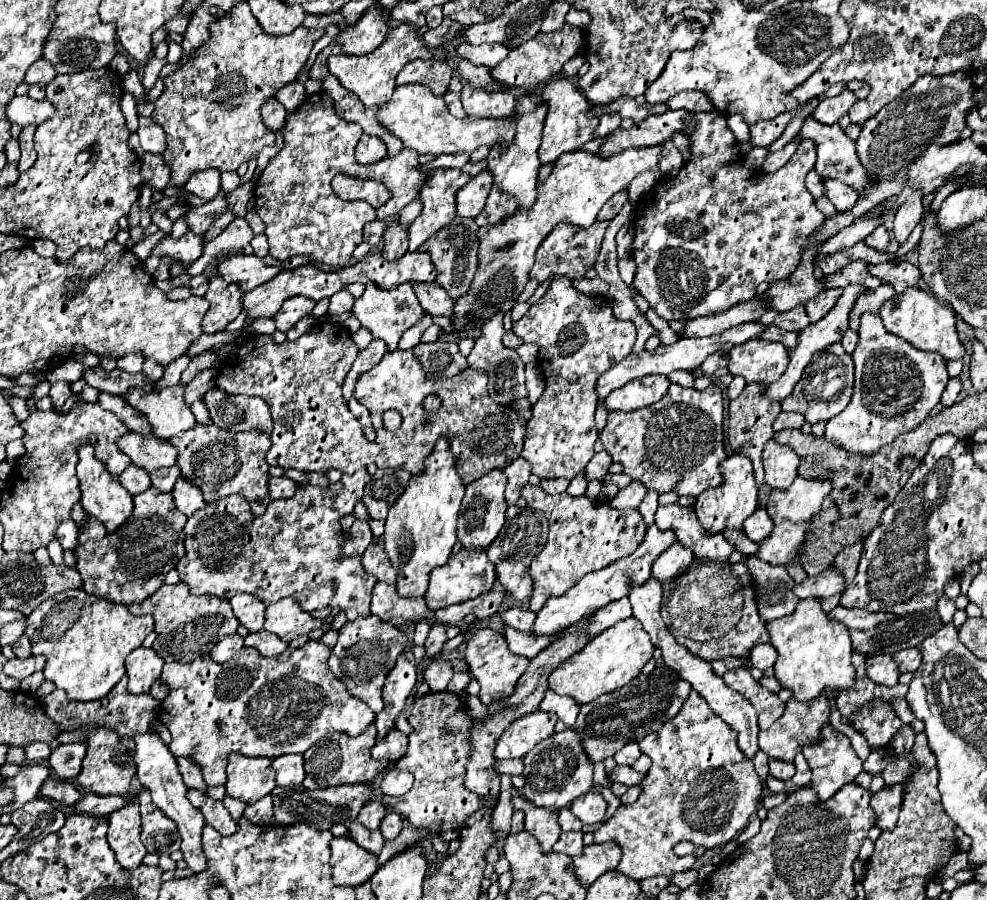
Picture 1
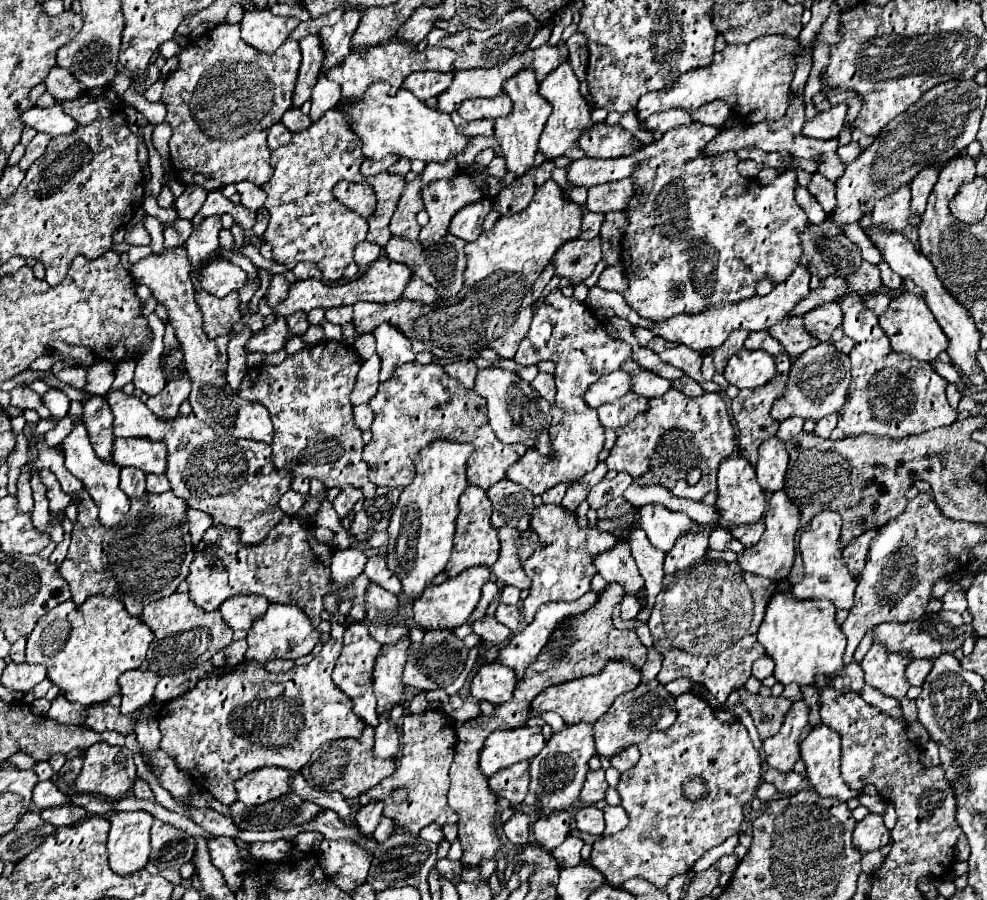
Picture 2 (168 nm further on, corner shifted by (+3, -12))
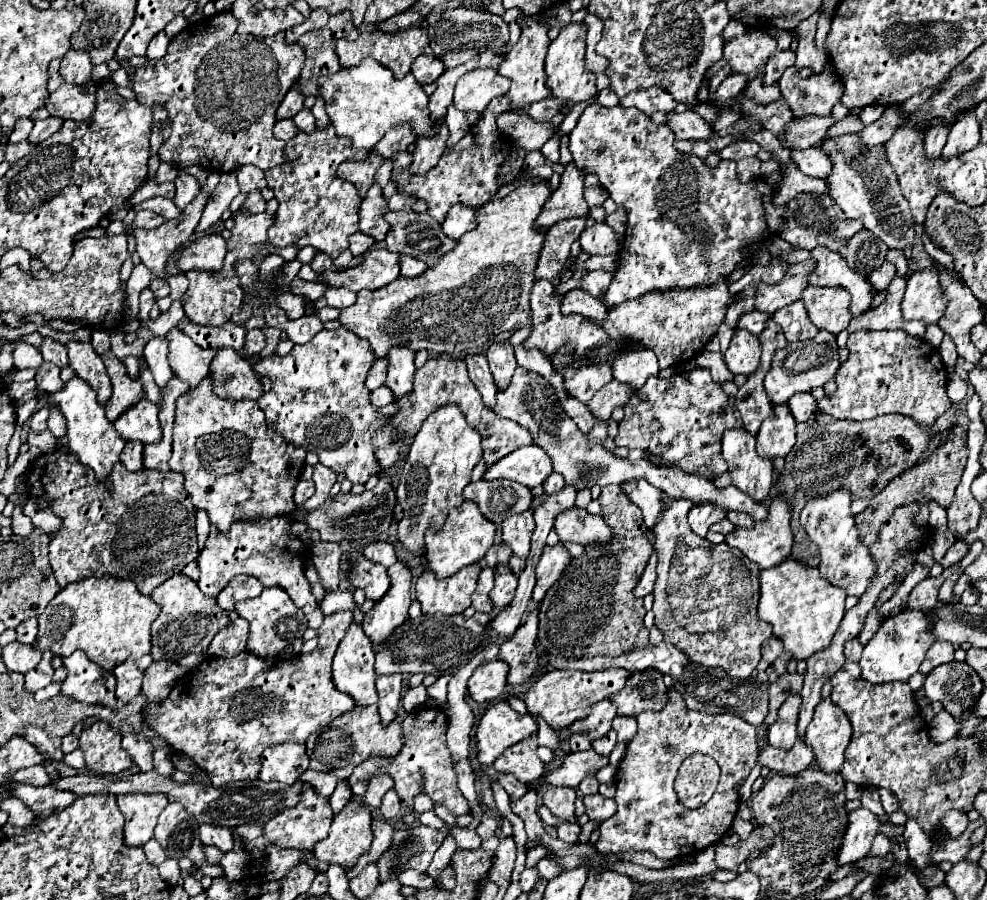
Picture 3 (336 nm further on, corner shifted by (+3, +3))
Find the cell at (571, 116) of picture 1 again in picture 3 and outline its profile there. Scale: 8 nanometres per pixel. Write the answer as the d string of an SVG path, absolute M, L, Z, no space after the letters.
M568 24L560 30L558 38L550 44L546 54L546 82L552 88L554 98L564 98L564 106L560 108L562 114L568 114L576 104L592 100L598 90L594 86L596 76L584 68L584 50L586 50L586 26L584 24Z

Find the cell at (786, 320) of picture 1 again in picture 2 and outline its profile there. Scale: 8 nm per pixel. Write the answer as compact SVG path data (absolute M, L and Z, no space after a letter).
M786 317L786 319L782 319L782 323L776 323L774 327L770 327L770 335L782 343L784 351L792 359L820 343L818 339L814 339L812 335L806 333L802 317Z

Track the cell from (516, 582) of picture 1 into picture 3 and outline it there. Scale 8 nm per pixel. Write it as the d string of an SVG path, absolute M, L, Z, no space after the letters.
M526 510L502 522L502 542L512 548L512 554L526 558L530 552L530 536L534 532L532 512Z

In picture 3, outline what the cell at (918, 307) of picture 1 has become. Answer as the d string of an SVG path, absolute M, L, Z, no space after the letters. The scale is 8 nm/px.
M934 268L914 272L906 282L906 292L900 306L904 320L936 324L944 316L946 308L946 298L938 288L938 272L934 272Z

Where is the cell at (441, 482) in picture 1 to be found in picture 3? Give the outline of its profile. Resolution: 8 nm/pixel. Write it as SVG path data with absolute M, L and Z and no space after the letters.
M442 406L432 412L416 434L402 466L396 488L402 520L398 522L398 542L416 556L424 556L426 530L442 528L450 508L462 504L462 490L470 484L472 468L482 460L480 434L466 424L458 406Z

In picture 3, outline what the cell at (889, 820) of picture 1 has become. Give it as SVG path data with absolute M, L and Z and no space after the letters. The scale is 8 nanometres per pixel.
M866 808L852 810L850 818L848 818L846 836L842 840L840 864L862 860L868 854L868 850L872 846L872 840L878 836L880 824L882 822L874 812L866 810Z

